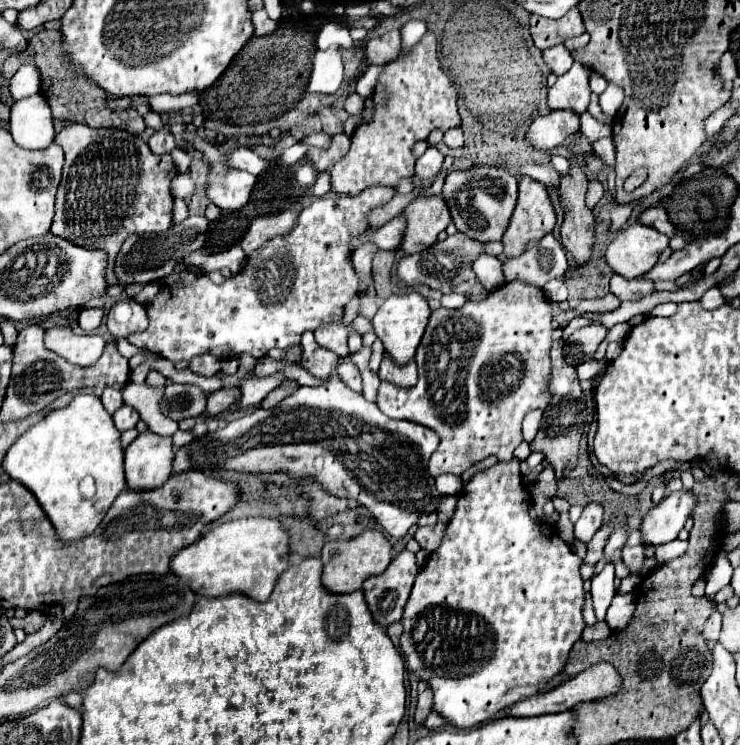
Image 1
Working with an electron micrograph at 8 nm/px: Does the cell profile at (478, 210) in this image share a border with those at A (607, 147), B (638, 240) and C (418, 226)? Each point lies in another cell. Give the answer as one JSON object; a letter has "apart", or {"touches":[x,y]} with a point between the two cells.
{"A":"apart","B":"apart","C":{"touches":[447,207]}}

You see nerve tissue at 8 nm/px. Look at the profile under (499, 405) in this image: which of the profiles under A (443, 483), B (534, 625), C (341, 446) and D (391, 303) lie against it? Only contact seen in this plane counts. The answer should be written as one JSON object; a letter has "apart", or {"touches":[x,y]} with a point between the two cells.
{"A":{"touches":[448,473]},"B":{"touches":[505,461]},"C":{"touches":[420,424]},"D":{"touches":[422,335]}}

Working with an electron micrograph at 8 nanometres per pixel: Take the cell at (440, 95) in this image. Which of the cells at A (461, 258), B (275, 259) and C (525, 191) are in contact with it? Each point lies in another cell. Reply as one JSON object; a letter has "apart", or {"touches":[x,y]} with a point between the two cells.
{"A":"apart","B":{"touches":[370,186]},"C":"apart"}

